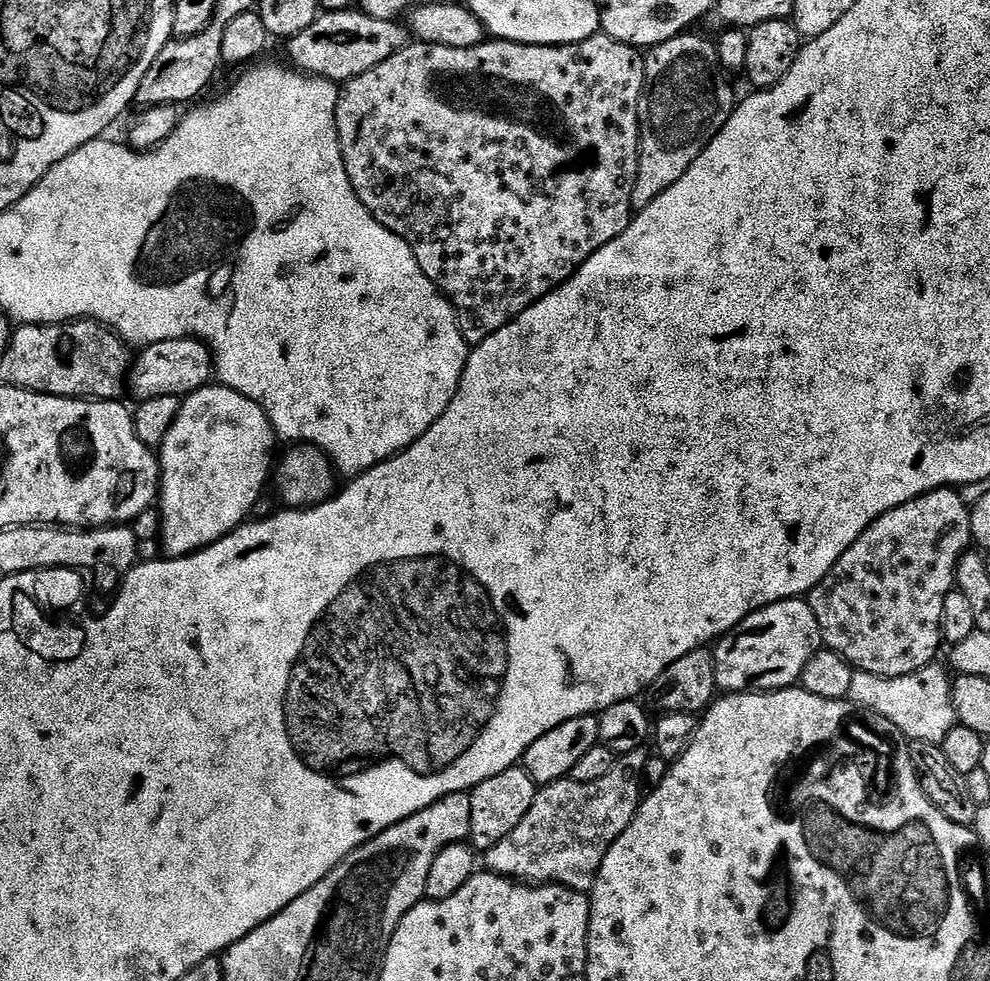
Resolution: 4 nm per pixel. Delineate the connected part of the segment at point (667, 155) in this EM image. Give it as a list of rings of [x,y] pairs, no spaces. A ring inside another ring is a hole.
[[[681,34],[647,49],[644,56],[644,89],[638,106],[640,119],[640,157],[638,174],[632,191],[632,207],[639,210],[650,206],[658,194],[670,190],[686,170],[704,153],[704,147],[713,136],[724,129],[724,123],[732,117],[738,103],[738,95],[732,89],[729,73],[724,71],[716,53],[715,43],[704,36]]]

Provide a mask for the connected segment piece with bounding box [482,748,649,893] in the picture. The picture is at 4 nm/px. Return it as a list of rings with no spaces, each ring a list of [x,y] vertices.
[[[644,748],[623,753],[618,763],[598,782],[574,782],[571,778],[543,785],[534,806],[514,826],[514,834],[502,838],[498,846],[483,853],[487,871],[517,882],[561,884],[587,893],[602,866],[602,858],[630,826],[642,799],[642,773],[649,753]]]

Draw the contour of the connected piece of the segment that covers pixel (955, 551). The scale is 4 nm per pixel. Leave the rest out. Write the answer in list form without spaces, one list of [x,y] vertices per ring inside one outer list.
[[[955,487],[936,488],[932,492],[922,494],[886,514],[882,514],[856,539],[854,546],[850,546],[850,550],[846,550],[846,554],[842,554],[842,558],[838,558],[838,562],[830,570],[830,574],[826,574],[826,578],[822,578],[820,585],[807,593],[808,605],[814,610],[814,618],[818,618],[823,647],[830,649],[831,652],[837,652],[847,664],[852,665],[855,671],[878,674],[887,679],[914,674],[915,671],[920,671],[931,665],[937,659],[935,658],[936,651],[942,648],[942,637],[940,635],[942,630],[942,605],[946,603],[946,594],[950,594],[956,588],[956,567],[961,556],[969,551],[972,543],[970,505],[960,497],[959,491]]]

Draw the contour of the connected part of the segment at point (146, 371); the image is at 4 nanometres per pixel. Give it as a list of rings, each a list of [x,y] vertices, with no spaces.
[[[195,338],[163,340],[139,349],[138,355],[132,362],[132,370],[128,373],[126,388],[130,396],[132,392],[133,401],[136,402],[167,396],[183,398],[200,388],[209,387],[213,376],[212,351],[208,349],[208,345],[204,341]]]

